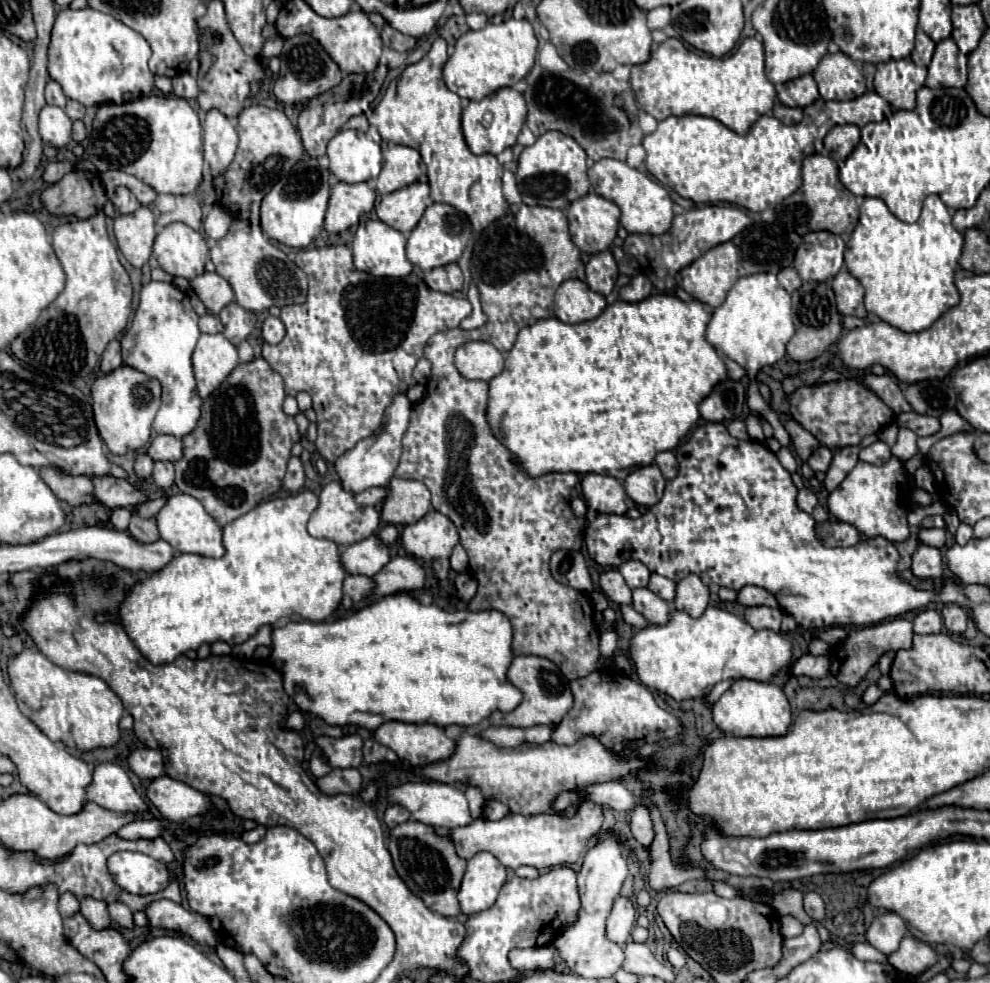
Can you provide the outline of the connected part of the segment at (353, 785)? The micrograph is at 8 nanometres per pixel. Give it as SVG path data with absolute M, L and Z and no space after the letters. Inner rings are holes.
M333 768L317 780L323 794L357 794L361 790L361 774L357 768Z

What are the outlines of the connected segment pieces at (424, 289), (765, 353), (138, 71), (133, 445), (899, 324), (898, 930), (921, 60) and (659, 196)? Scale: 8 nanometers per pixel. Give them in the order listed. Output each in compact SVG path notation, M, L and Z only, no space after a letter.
M323 246L323 248L313 248L313 250L301 250L297 252L295 256L295 264L307 274L309 278L309 296L303 304L293 304L293 306L283 306L281 308L281 320L287 328L287 334L285 338L275 344L275 346L263 346L263 358L267 358L267 362L271 364L271 368L275 372L279 372L285 380L285 392L289 396L297 396L297 392L307 392L311 398L313 398L313 410L317 412L317 430L319 430L319 436L317 436L317 450L321 452L321 456L335 464L335 460L339 456L343 456L347 450L351 450L359 440L363 438L369 438L373 436L375 432L381 430L381 422L383 422L383 414L387 410L387 406L393 402L393 398L401 392L407 392L409 386L415 384L415 378L413 378L413 368L417 364L417 360L421 358L423 354L423 348L427 344L427 340L437 334L437 332L443 332L443 330L451 330L451 328L457 328L459 322L463 318L467 318L473 308L471 308L471 302L467 298L457 298L457 296L451 296L451 294L441 294L441 292L435 292L431 290L423 280L421 280L421 270L415 268L409 276L405 278L375 278L367 272L361 272L355 268L353 264L353 254L347 246Z
M751 274L739 278L727 294L727 300L713 310L707 326L707 342L723 356L745 368L749 378L765 366L779 362L785 356L785 346L795 334L791 320L791 296L777 282L775 274Z
M63 8L51 32L47 68L49 76L61 84L63 94L83 106L125 104L151 94L153 74L147 68L149 56L147 40L113 16L93 8Z
M121 366L115 374L99 376L91 388L93 396L93 418L101 440L115 456L139 450L149 442L153 418L161 406L161 384L147 374Z
M939 196L925 198L923 212L913 224L895 218L881 198L865 198L865 202L861 204L859 224L855 226L845 250L845 266L865 286L867 312L877 314L883 322L903 332L921 332L927 330L941 314L959 304L961 296L955 286L955 270L959 266L963 244L963 234L957 232L951 224L951 212Z
M885 912L875 916L867 930L867 942L883 954L891 954L899 948L901 938L907 934L907 926L903 918L895 912Z
M919 28L917 38L915 38L915 50L911 52L911 60L917 66L929 66L929 62L933 58L933 52L935 52L935 42Z
M603 158L599 162L595 162L589 168L589 182L593 186L593 190L615 202L621 208L621 226L627 232L637 232L637 234L665 234L671 228L673 222L673 200L669 196L669 192L655 182L653 178L649 178L647 174L629 168L625 162L615 160L615 158Z

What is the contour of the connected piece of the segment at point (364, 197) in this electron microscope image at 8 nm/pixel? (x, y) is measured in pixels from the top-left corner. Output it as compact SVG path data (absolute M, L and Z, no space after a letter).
M337 182L331 188L329 208L325 214L325 230L329 234L345 232L359 222L363 214L369 214L375 204L375 190L367 182L345 184Z

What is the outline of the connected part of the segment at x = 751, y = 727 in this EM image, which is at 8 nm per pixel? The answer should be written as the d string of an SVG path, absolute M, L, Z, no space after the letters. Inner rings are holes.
M735 680L733 686L715 702L713 706L713 722L719 730L733 736L783 736L791 726L791 708L783 694L783 690L771 682L757 680Z

